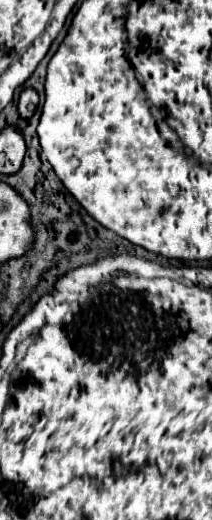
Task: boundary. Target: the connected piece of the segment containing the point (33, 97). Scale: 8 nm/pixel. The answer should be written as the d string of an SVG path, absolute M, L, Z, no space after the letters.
M33 88L23 90L23 92L21 92L21 98L19 98L19 104L17 104L17 108L19 108L19 116L21 116L23 120L29 120L29 118L35 114L37 104L39 104L39 96L37 96L37 92L35 92Z

